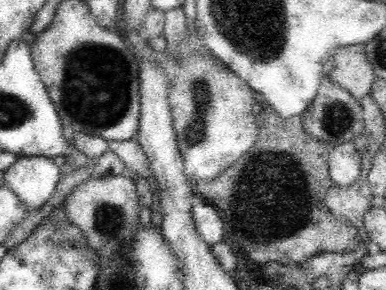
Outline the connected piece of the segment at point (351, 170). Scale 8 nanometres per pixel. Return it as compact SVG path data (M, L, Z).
M348 141L332 146L327 163L332 184L346 186L354 183L360 176L363 163L359 142Z

